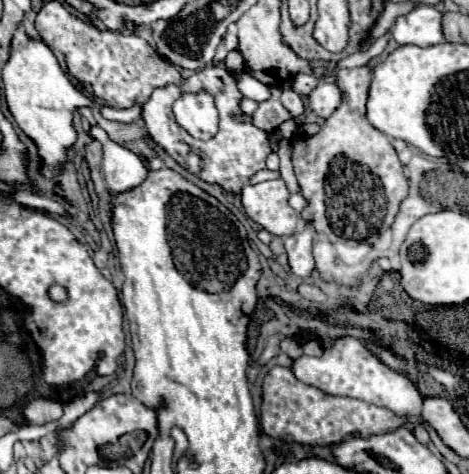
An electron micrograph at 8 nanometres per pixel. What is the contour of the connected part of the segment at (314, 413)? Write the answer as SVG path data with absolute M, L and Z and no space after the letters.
M275 365L263 377L263 401L261 401L261 429L283 443L311 443L311 445L327 445L337 443L345 437L361 433L369 437L373 433L385 433L397 429L403 421L395 417L391 411L367 405L359 399L349 397L329 397L315 387L303 385L295 379L291 369Z

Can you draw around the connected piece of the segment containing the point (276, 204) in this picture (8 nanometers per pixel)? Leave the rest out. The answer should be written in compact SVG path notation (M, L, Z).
M281 179L245 185L241 203L245 213L273 235L291 235L297 229L297 211L287 203L289 191Z

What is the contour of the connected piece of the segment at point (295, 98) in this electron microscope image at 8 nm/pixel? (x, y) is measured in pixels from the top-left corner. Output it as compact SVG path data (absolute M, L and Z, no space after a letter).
M287 87L287 89L283 91L283 95L281 95L281 103L285 105L285 109L287 109L293 117L299 117L299 115L305 111L303 99L301 99L291 87Z

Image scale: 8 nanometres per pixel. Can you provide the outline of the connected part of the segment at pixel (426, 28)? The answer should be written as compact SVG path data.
M417 5L411 13L399 17L393 27L393 39L399 45L431 47L443 43L441 31L441 11L431 5Z

